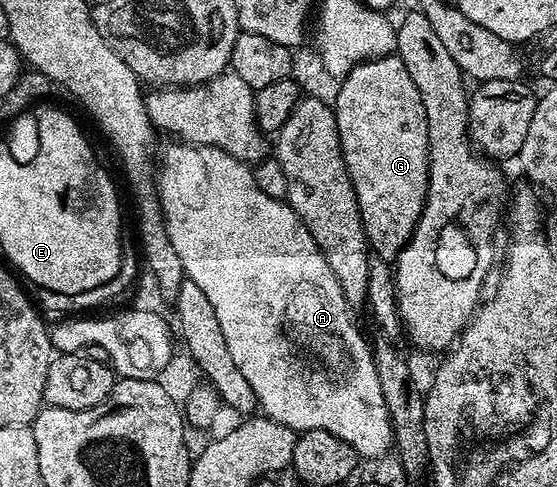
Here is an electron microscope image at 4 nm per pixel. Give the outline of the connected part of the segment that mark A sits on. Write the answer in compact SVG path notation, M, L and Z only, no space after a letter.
M171 142L163 152L163 157L157 160L157 195L159 209L163 211L163 225L167 228L169 242L173 242L173 250L177 250L177 258L181 258L181 266L186 279L197 282L198 288L205 293L205 298L213 302L213 314L217 314L217 326L221 326L221 334L225 338L225 346L229 346L229 354L233 358L233 366L241 370L245 382L253 386L255 403L261 409L262 415L271 420L281 422L294 428L296 433L309 430L329 430L329 434L337 434L349 446L353 446L356 457L375 460L378 456L390 453L393 448L391 434L391 419L385 406L385 394L381 394L381 378L377 378L377 366L373 355L372 345L367 344L365 337L355 326L352 309L347 307L345 294L341 294L341 285L337 282L333 270L329 270L329 262L317 250L317 242L313 242L313 234L305 230L301 218L291 208L291 205L269 198L258 188L255 173L242 160L225 154L225 150L200 144L184 144Z

